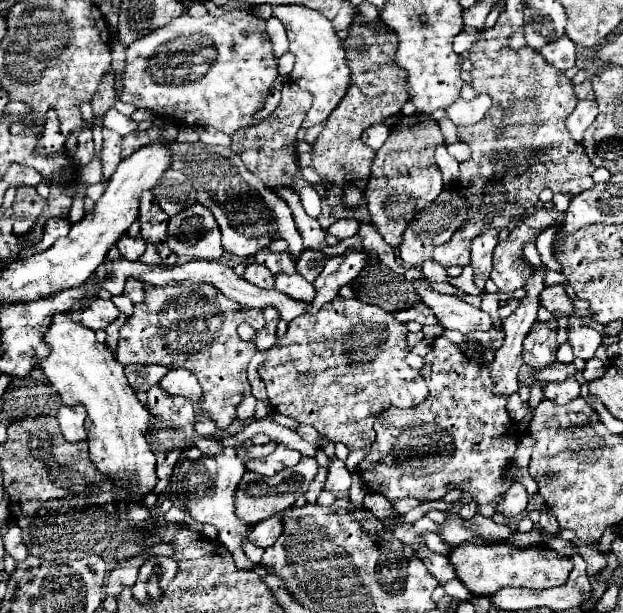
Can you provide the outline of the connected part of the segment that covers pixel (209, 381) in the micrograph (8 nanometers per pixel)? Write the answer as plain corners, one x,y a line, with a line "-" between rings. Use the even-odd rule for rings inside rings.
191,281
167,287
145,285
145,293
145,301
135,305
135,313
119,331
115,359
121,365
155,363
191,369
203,389
203,413
207,413
219,429
227,429
237,419
237,405
251,393
245,371
257,351
255,341
243,341
237,335
237,327
249,323
253,329
261,329
265,325
263,311
243,307
227,299
219,289
-
209,311
211,317
205,317

